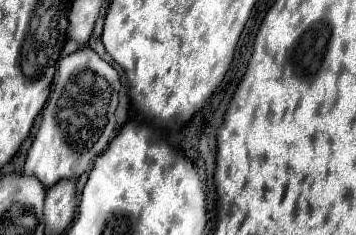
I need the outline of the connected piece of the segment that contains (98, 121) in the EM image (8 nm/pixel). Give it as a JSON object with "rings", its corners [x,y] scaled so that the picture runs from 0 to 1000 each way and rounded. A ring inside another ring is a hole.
{"rings":[[[256,204],[183,238],[160,281],[115,536],[76,647],[65,732],[110,757],[110,774],[138,800],[177,757],[222,757],[233,732],[256,723],[261,681],[289,655],[323,570],[334,374],[329,298],[289,264]]]}

